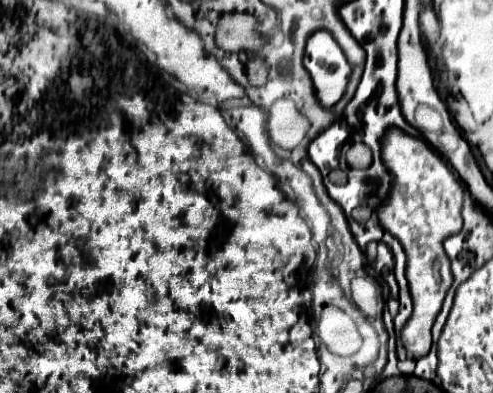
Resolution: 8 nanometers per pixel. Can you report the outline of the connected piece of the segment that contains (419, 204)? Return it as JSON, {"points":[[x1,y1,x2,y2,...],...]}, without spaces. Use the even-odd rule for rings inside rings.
{"points":[[397,127,385,131,381,141,381,159,393,181,387,199,377,209,377,217,383,229,399,239,407,255,405,277,413,297,413,315,401,331,401,341,407,349,407,357,417,361,431,349,431,327,441,311,445,293,453,283,449,259,443,251,443,239,459,233,463,227,461,209,465,189,447,163,425,141,407,135]]}

